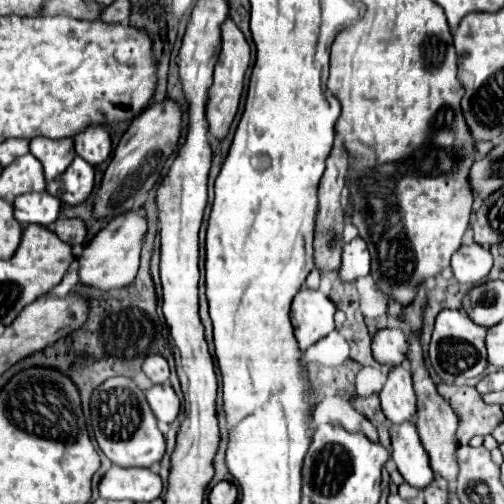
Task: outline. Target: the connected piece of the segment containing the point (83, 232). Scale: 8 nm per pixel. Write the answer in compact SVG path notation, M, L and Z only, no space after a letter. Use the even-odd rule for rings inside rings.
M59 218L57 222L55 222L55 234L61 238L61 240L65 240L67 244L71 244L71 246L75 246L75 244L83 244L85 242L85 238L87 238L87 226L85 226L85 222L83 220L79 220L79 218Z

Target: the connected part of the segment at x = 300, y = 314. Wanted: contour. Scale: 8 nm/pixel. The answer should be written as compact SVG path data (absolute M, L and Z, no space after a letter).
M301 288L291 304L291 326L301 350L335 330L335 304L319 290Z

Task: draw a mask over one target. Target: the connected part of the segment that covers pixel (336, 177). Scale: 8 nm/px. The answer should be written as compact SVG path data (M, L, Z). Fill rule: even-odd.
M335 144L331 150L331 156L327 160L327 170L319 182L319 206L317 206L317 228L315 228L315 268L321 272L337 270L341 264L345 212L343 212L339 198L341 198L341 190L345 186L347 166L349 166L349 154L345 154L343 144Z

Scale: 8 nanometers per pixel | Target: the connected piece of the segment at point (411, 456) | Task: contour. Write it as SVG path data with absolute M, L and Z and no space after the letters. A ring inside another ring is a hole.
M413 422L391 424L389 428L393 444L393 460L397 470L411 486L423 490L433 480L433 470L429 466L429 456L419 440L417 428Z

